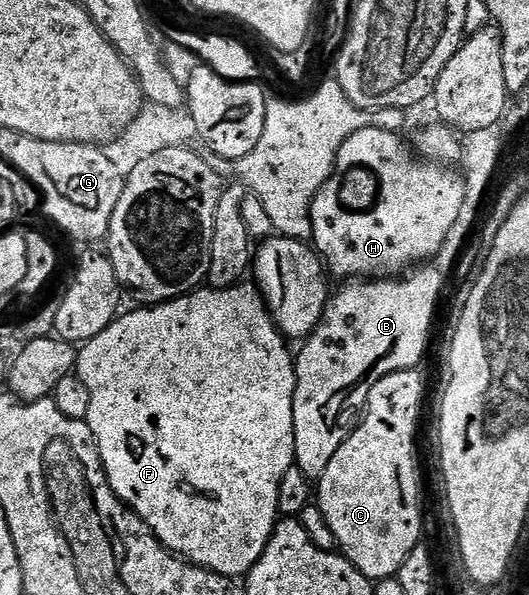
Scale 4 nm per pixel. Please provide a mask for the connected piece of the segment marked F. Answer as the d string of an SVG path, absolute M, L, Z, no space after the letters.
M243 282L234 284L230 288L211 288L203 286L196 288L194 291L184 294L175 300L169 300L163 304L152 304L149 306L138 306L135 312L123 311L118 319L111 322L108 330L104 330L100 334L96 334L96 338L92 338L88 343L81 345L76 352L76 374L84 382L84 386L88 386L88 394L92 394L92 402L88 406L88 414L86 415L86 425L92 430L92 434L98 443L98 453L102 459L102 469L106 472L108 482L112 486L112 490L116 493L119 500L126 505L130 511L137 514L143 522L152 530L152 534L159 540L164 547L169 548L175 556L182 557L183 560L197 564L200 568L206 568L209 572L215 572L221 576L231 578L245 577L247 572L252 570L252 566L256 566L256 562L260 558L260 554L264 554L264 546L268 546L268 538L272 538L272 530L278 523L280 517L278 515L278 495L280 494L280 478L284 478L284 474L288 474L288 470L295 467L294 463L294 395L296 394L296 370L294 369L295 357L292 355L292 348L288 343L287 337L282 335L282 331L274 324L270 311L266 308L266 299L262 297L261 292L253 283Z

